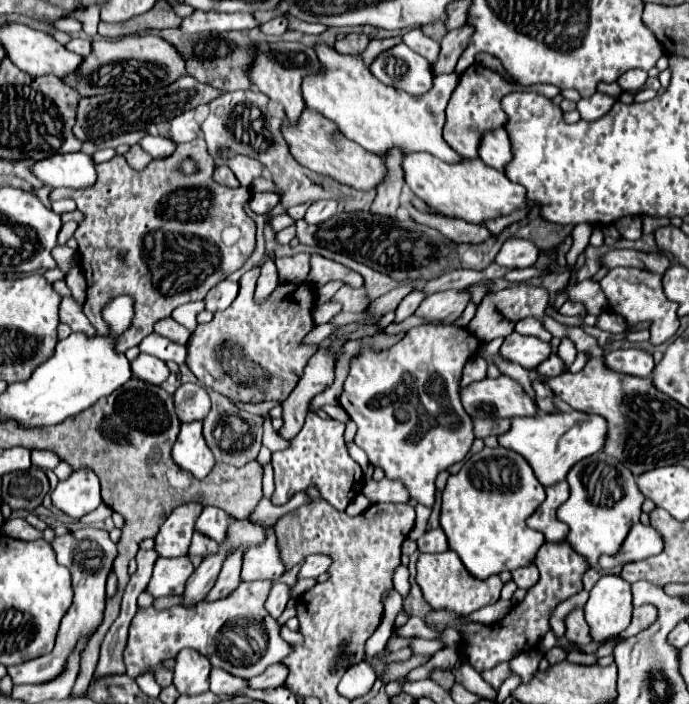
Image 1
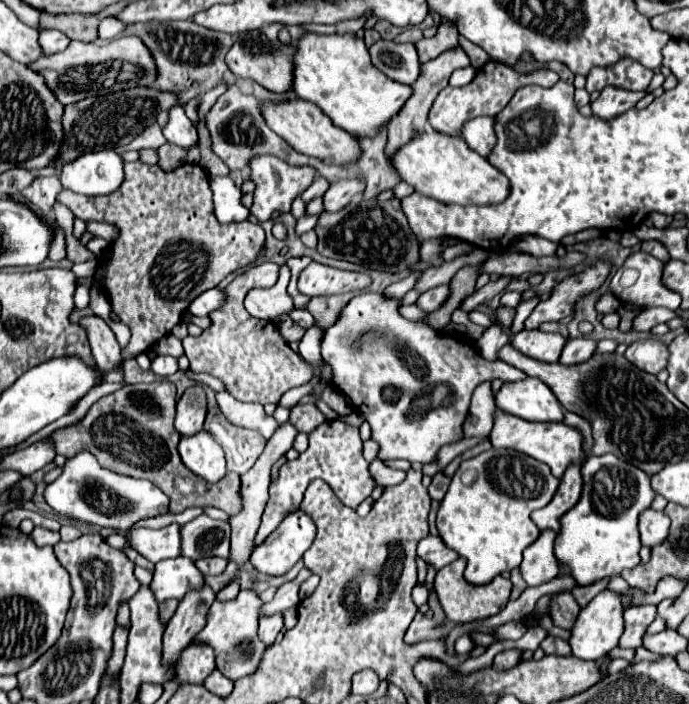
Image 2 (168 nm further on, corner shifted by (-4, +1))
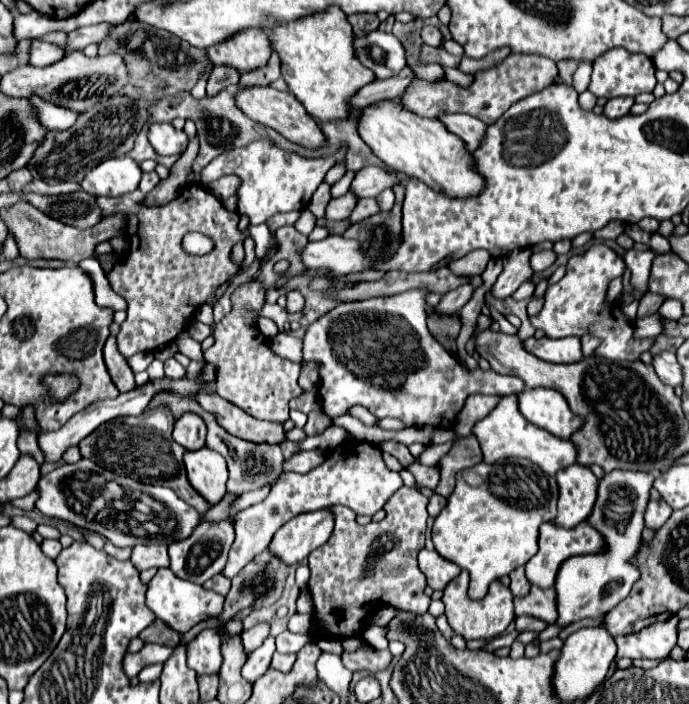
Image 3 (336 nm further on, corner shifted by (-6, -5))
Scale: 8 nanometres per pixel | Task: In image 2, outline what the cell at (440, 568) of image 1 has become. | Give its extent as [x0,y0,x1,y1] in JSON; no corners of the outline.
[434,558,512,624]

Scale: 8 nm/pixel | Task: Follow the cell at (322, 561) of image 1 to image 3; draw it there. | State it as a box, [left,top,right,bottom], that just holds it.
[240,624,270,654]

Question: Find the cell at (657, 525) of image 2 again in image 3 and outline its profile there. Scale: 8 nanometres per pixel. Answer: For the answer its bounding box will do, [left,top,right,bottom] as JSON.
[644,500,672,530]

